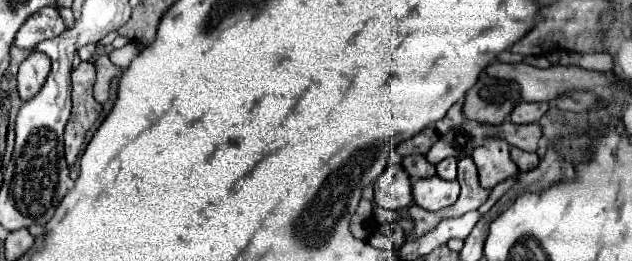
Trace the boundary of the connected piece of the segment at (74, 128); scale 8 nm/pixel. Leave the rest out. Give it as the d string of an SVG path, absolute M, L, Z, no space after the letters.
M81 62L71 74L73 84L73 112L65 126L65 158L69 166L75 164L87 130L97 122L101 114L101 104L93 98L95 84L95 64Z

